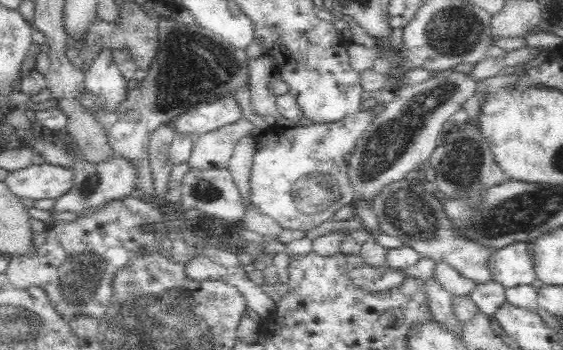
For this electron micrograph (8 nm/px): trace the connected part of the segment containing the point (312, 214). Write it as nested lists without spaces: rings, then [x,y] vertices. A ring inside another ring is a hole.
[[[371,104],[362,108],[352,116],[328,123],[312,123],[309,126],[295,124],[278,124],[264,130],[256,137],[256,150],[250,165],[249,198],[260,214],[273,218],[283,229],[306,232],[312,227],[329,220],[331,216],[342,208],[348,206],[352,200],[351,184],[347,175],[346,154],[355,148],[358,137],[368,128]]]

